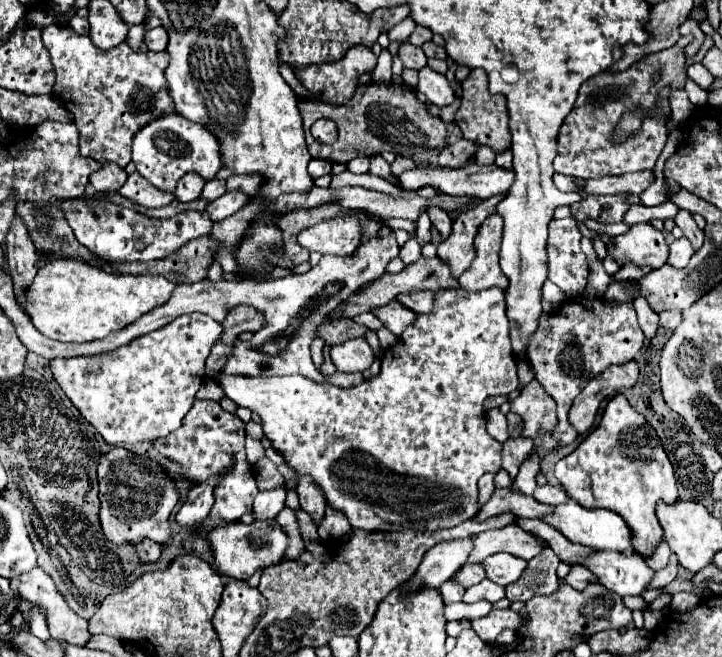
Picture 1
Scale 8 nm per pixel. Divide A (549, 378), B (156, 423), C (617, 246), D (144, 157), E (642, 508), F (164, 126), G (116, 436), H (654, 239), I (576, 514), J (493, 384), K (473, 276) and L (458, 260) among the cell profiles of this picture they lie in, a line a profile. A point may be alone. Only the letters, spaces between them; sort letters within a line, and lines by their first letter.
A
B G
C H
D F
E
I
J
K
L

